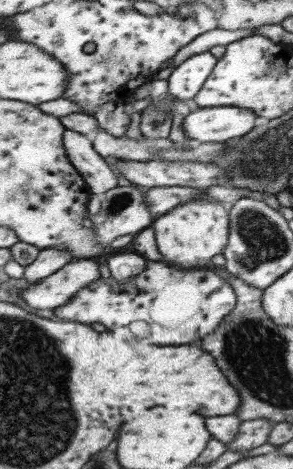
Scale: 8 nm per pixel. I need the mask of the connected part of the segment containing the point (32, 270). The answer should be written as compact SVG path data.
M51 247L43 249L36 259L24 269L24 277L31 284L37 284L55 272L59 272L66 264L75 260L71 249L60 249Z

